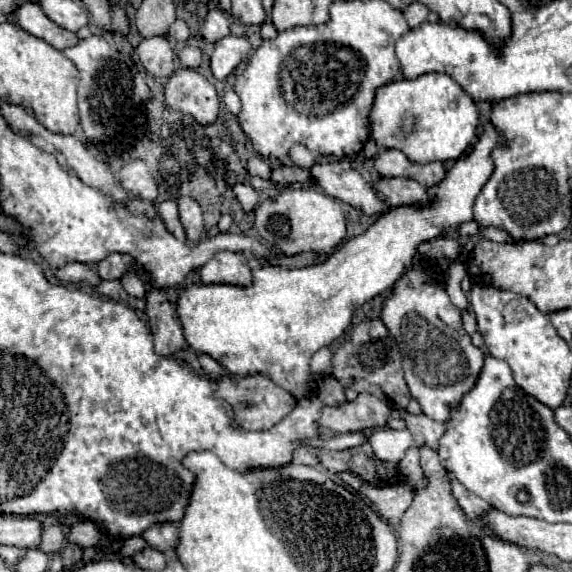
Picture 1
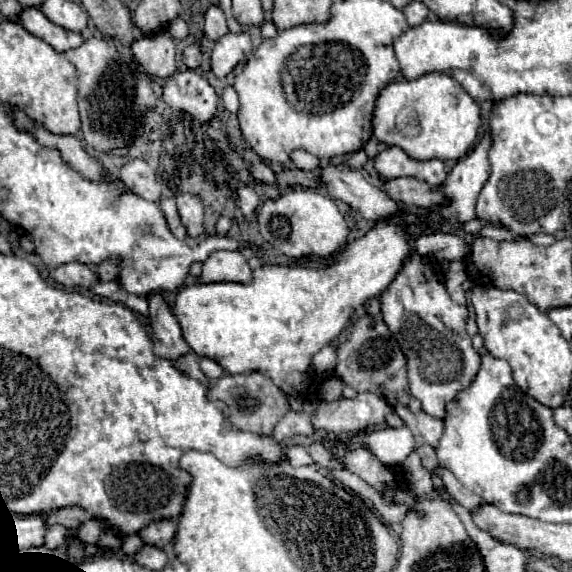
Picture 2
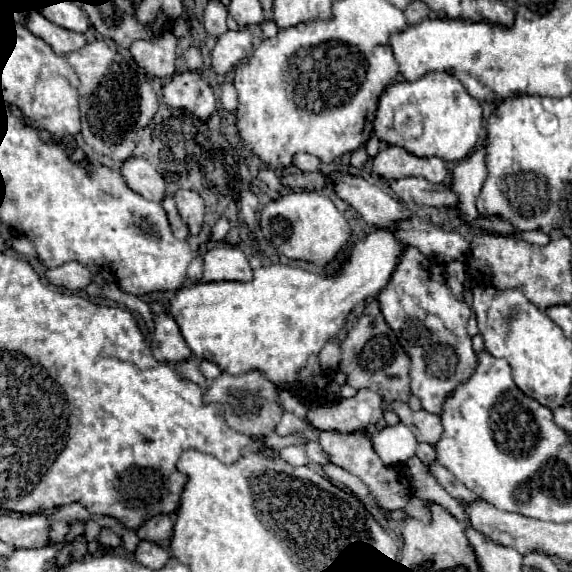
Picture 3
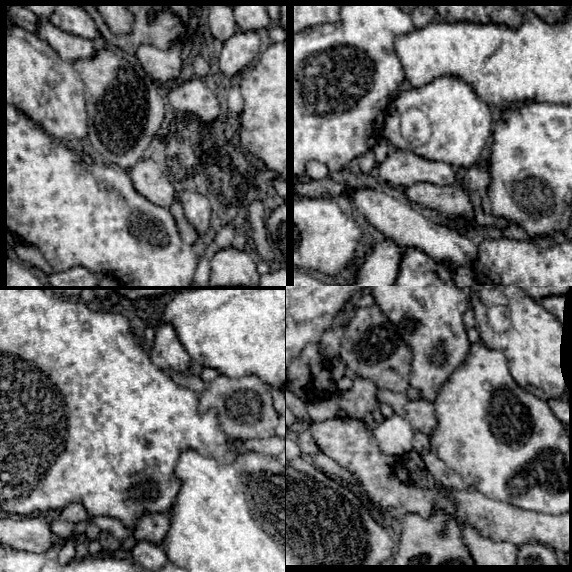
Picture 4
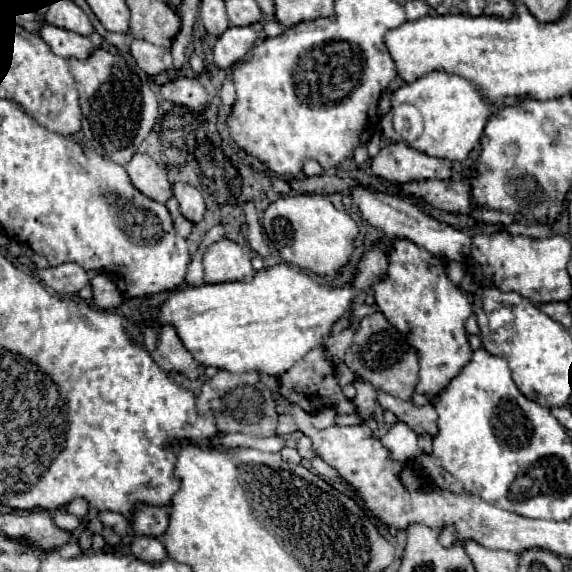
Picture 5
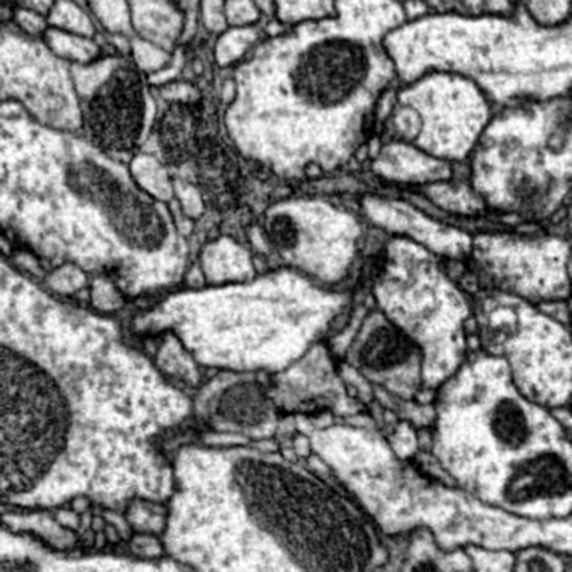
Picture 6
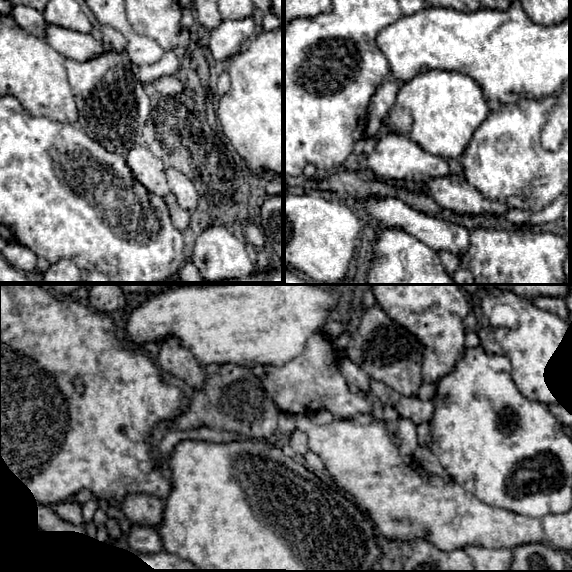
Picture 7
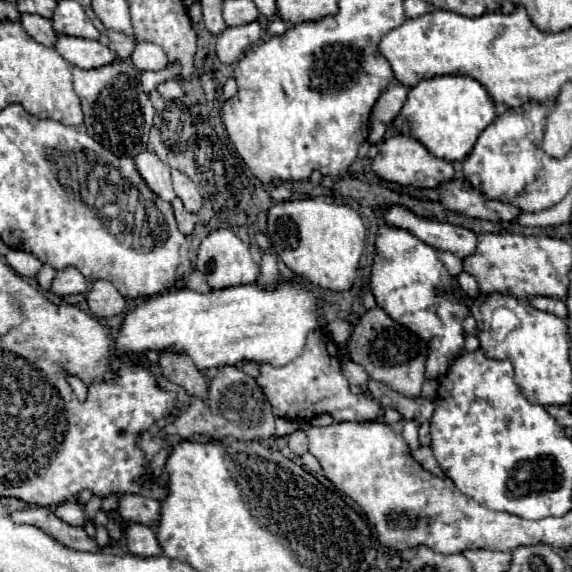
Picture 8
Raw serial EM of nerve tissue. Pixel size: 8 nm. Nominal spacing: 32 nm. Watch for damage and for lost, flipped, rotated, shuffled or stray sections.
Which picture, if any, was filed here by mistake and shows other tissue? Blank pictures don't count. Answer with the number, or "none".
none

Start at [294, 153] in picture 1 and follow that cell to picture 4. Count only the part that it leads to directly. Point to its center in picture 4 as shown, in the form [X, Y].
[316, 170]

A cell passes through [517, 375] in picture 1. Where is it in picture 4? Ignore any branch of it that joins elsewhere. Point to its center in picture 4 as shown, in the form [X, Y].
[540, 353]

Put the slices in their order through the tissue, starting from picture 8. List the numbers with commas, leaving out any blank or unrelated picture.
8, 7, 6, 5, 4, 3, 2, 1

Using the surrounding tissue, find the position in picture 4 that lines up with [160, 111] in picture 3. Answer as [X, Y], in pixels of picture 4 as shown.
[167, 116]

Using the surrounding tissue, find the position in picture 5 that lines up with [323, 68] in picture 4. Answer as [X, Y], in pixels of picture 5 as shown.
[316, 63]

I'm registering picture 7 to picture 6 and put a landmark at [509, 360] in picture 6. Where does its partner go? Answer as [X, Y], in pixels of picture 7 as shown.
[509, 358]

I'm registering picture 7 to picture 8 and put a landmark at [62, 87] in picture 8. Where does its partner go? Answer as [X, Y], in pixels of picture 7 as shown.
[57, 81]

